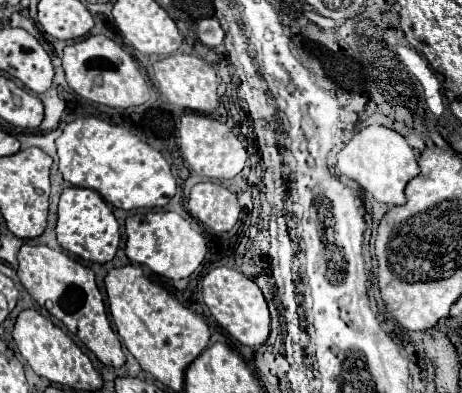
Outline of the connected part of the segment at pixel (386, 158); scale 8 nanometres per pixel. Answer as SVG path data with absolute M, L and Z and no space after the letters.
M371 124L355 132L353 138L345 144L345 148L337 154L337 170L341 176L359 182L359 186L375 200L387 206L395 206L405 202L403 190L407 182L419 174L419 164L413 148L399 132L379 124Z

